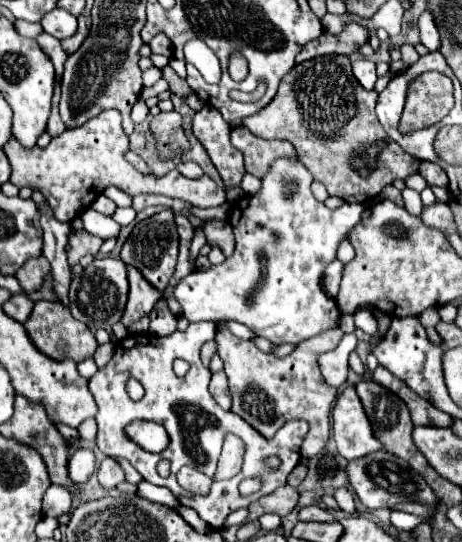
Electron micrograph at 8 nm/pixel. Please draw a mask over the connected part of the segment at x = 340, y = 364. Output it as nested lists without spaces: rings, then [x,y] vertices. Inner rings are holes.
[[[344,334],[340,344],[329,352],[318,356],[318,365],[324,380],[339,388],[348,378],[350,352],[356,348],[356,334]],[[344,344],[344,346],[342,346]]]

